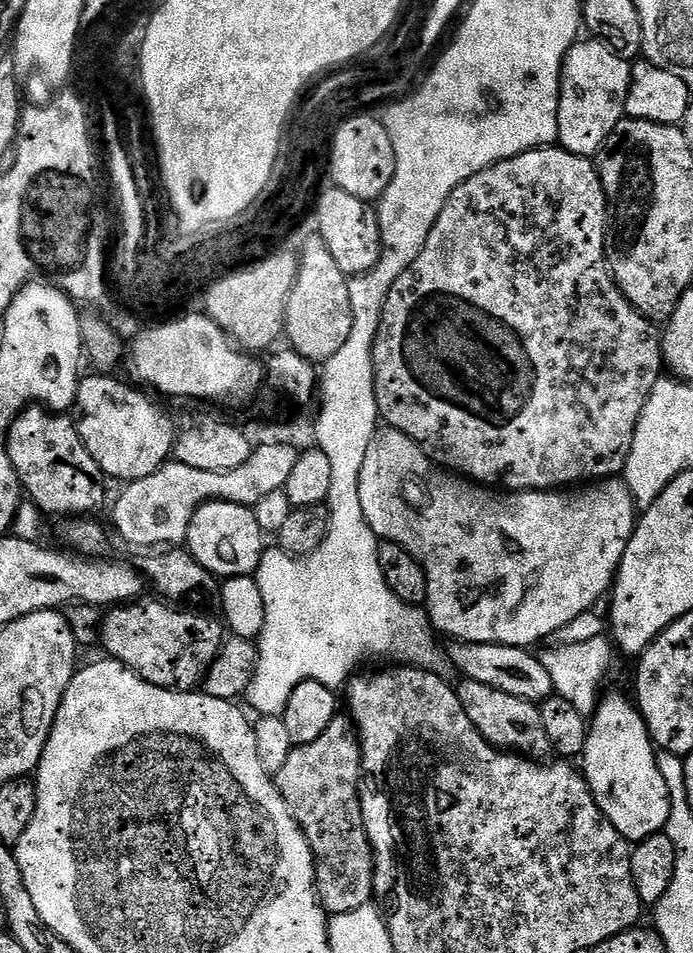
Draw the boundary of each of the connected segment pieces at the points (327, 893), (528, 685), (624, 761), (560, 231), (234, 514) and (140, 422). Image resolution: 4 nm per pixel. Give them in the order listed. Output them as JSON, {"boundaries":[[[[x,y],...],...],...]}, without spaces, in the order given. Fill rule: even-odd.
{"boundaries":[[[[344,714],[336,715],[315,742],[295,745],[282,770],[274,773],[276,788],[312,851],[312,861],[316,864],[316,898],[329,917],[350,914],[350,910],[358,910],[358,906],[374,900],[372,883],[376,864],[372,861],[372,847],[360,809],[360,773],[358,737],[351,719]]],[[[452,642],[447,645],[448,658],[452,662],[453,669],[465,680],[477,680],[486,686],[494,686],[494,690],[502,690],[502,694],[514,694],[514,698],[526,698],[533,702],[547,700],[553,695],[550,674],[546,674],[546,666],[542,666],[539,655],[531,656],[527,647],[519,644],[466,644]]],[[[607,696],[597,703],[590,717],[582,775],[614,830],[629,842],[639,842],[667,829],[672,803],[666,778],[656,765],[658,749],[640,717],[640,709],[629,697]]],[[[559,146],[517,152],[514,158],[499,160],[462,182],[439,210],[422,250],[398,282],[390,286],[390,294],[382,310],[372,351],[381,421],[389,429],[409,436],[439,467],[485,486],[499,486],[513,492],[564,490],[581,482],[619,477],[621,465],[630,458],[642,410],[654,386],[662,379],[664,351],[660,345],[661,329],[622,295],[620,287],[612,279],[612,273],[608,271],[604,257],[608,199],[600,175],[596,173],[595,163],[587,156],[576,156]]],[[[212,500],[209,504],[203,504],[194,514],[188,527],[186,548],[206,571],[217,578],[255,577],[266,554],[264,540],[266,534],[262,526],[258,526],[258,518],[254,518],[249,505]]],[[[112,374],[92,375],[96,376],[85,375],[81,379],[78,397],[78,427],[86,450],[90,450],[90,458],[119,482],[146,478],[162,464],[169,463],[178,435],[175,422],[142,393],[132,388],[124,392],[123,382],[115,380]]]]}

